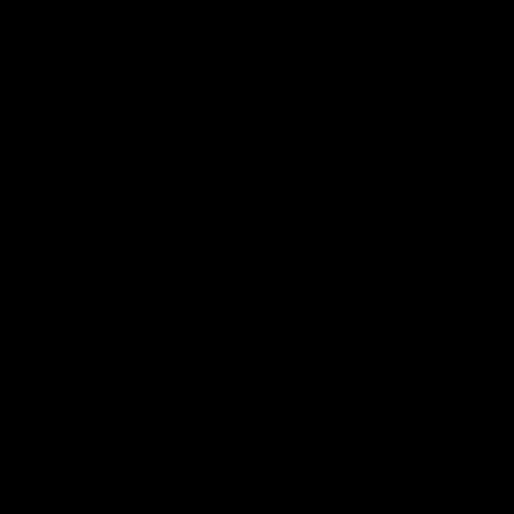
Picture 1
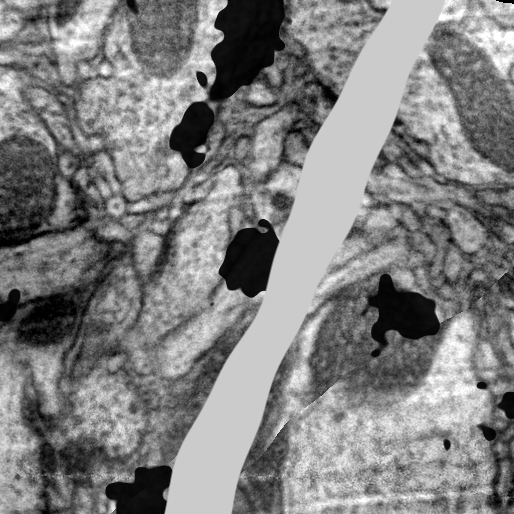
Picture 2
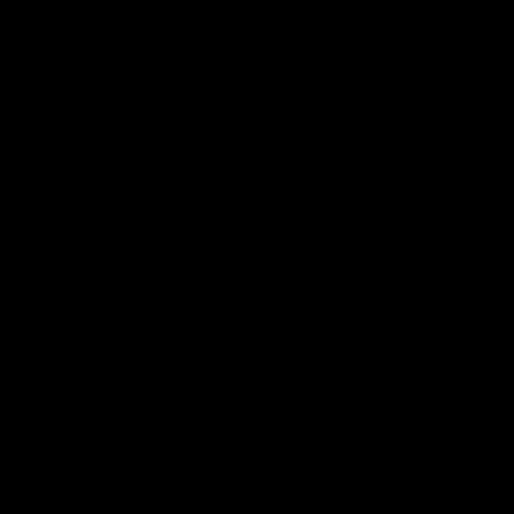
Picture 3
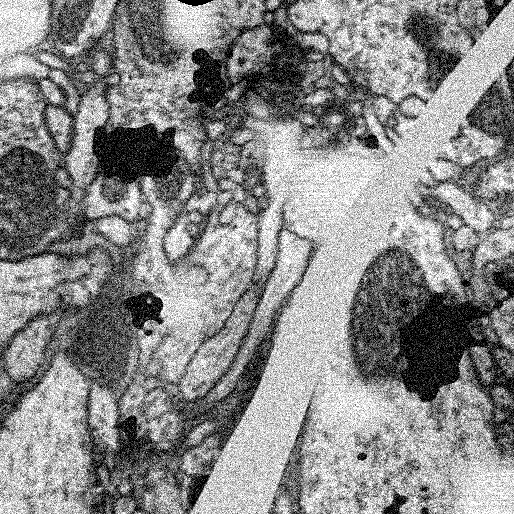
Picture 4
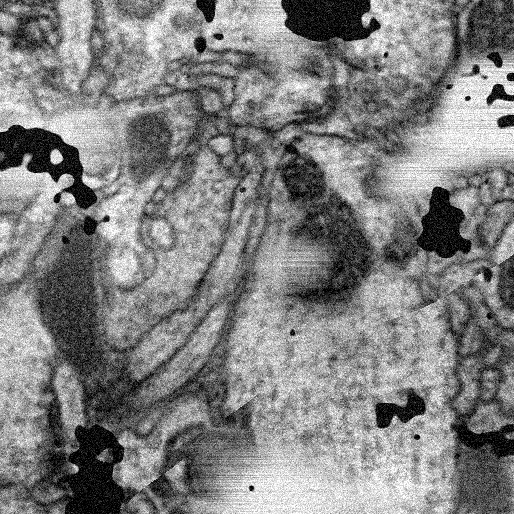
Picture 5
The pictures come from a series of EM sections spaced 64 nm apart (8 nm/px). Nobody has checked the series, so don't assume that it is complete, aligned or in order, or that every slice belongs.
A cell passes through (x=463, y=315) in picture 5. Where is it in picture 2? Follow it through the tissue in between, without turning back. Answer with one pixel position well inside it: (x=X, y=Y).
(x=486, y=362)

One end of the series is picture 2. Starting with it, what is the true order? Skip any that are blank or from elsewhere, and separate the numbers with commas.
2, 4, 5

